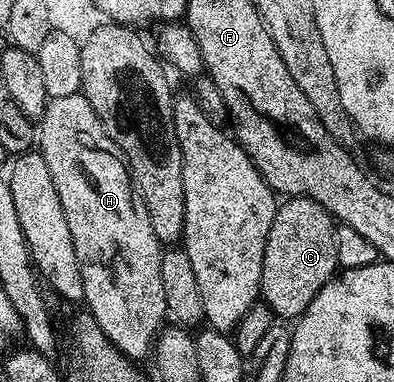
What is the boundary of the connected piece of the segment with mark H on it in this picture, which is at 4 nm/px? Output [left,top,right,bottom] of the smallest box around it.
[36,91,167,359]

